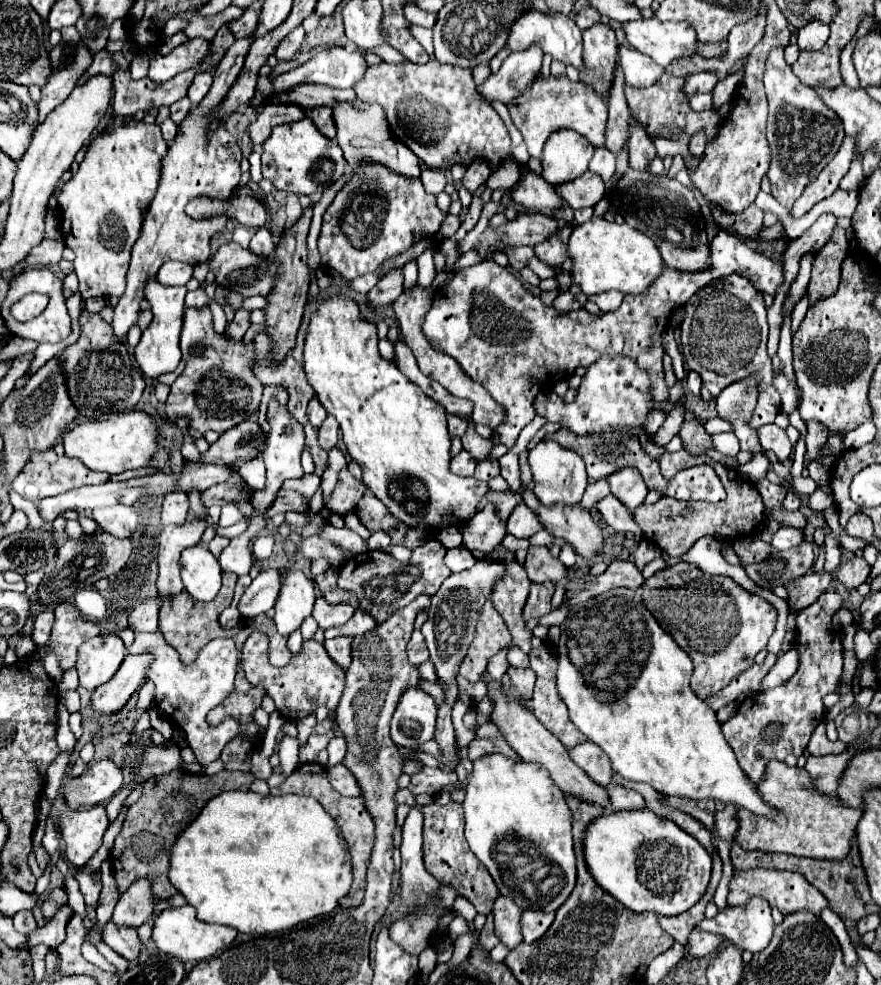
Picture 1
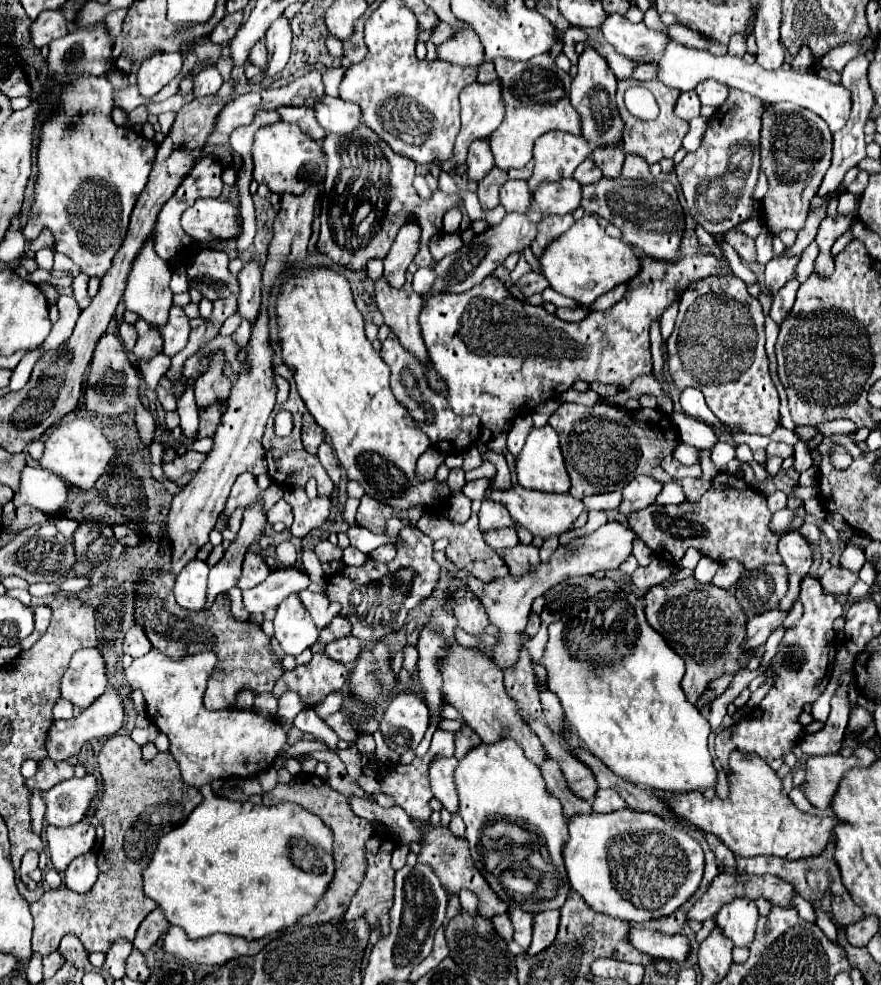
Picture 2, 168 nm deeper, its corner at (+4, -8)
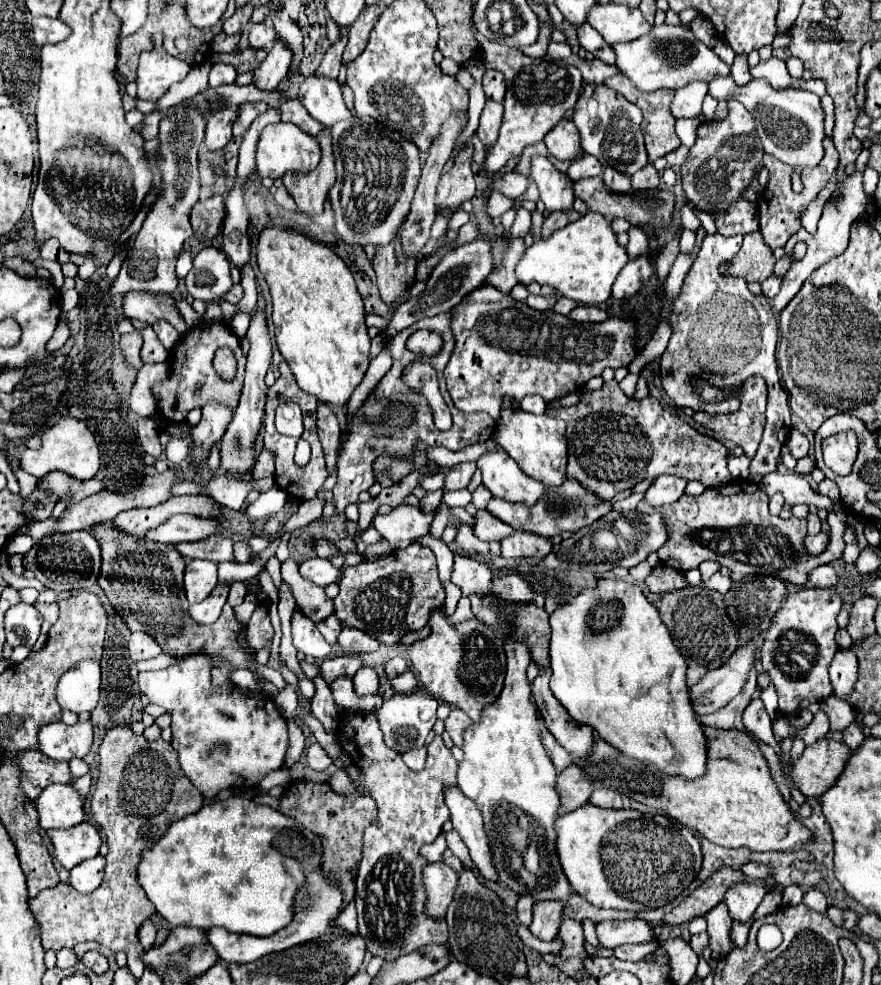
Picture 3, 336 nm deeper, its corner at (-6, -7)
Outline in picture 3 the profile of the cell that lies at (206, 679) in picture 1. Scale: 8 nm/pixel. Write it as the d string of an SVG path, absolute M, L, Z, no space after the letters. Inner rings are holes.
M204 653L180 657L174 665L160 671L144 671L138 677L140 691L150 703L164 707L172 717L172 747L178 753L184 775L202 791L204 797L214 797L220 789L250 789L256 787L266 773L280 769L288 749L288 727L272 699L260 693L247 693L237 685L214 689L210 681L212 661Z

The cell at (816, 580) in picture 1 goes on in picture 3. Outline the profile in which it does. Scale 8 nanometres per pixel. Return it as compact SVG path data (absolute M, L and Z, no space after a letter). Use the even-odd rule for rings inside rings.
M748 641L726 661L724 667L708 671L702 681L690 689L690 699L700 717L722 709L742 691L754 663L756 649L758 645Z

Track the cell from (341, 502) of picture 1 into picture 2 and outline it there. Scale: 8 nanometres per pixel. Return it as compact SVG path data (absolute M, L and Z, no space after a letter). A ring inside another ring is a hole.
M284 364L276 366L274 372L280 374L280 376L284 376L284 378L290 382L290 396L288 396L288 400L286 400L282 406L276 406L276 408L274 408L274 412L272 412L270 420L268 420L268 426L266 426L266 432L264 432L264 438L262 438L262 446L264 446L266 462L268 462L268 474L270 474L272 482L276 482L280 488L286 488L286 486L288 486L288 488L290 488L290 486L306 486L306 482L308 482L310 478L316 478L318 494L330 496L332 490L334 490L334 484L332 484L330 476L328 476L326 470L322 468L320 460L318 460L316 456L310 456L310 454L304 450L302 440L300 440L300 420L302 420L302 414L306 412L306 406L302 404L302 398L300 398L298 392L296 392L296 384L294 384L292 372L286 370ZM278 410L288 410L288 412L292 412L292 416L294 416L294 430L292 430L292 434L286 436L286 438L276 436L274 430L272 430L272 426L274 426L274 424L272 424L272 418L274 418L274 414L276 414Z

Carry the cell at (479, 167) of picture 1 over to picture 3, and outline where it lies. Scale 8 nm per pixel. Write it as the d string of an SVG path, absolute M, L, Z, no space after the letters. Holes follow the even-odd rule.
M486 101L486 107L484 107L482 115L480 115L480 127L476 131L480 141L484 143L484 147L492 147L492 143L496 141L500 121L502 121L502 103Z

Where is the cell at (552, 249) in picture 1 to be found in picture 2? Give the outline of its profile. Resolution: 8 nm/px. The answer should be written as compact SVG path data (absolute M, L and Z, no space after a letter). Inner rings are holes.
M564 214L564 216L544 216L538 222L538 234L534 238L534 242L530 244L534 256L540 256L542 248L554 238L560 236L562 232L566 232L566 228L570 228L574 224L572 214Z

